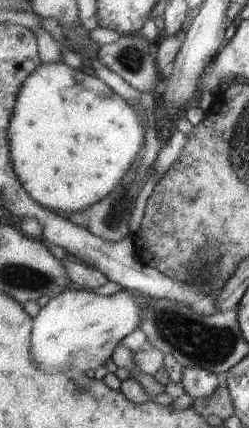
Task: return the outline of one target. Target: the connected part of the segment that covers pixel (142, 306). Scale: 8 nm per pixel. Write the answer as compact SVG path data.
M84 287L81 290L69 288L49 298L32 319L31 345L37 367L43 371L75 368L84 373L103 366L121 339L139 327L141 314L145 315L147 311L147 301L146 295L139 298L123 288L108 296L95 294Z

